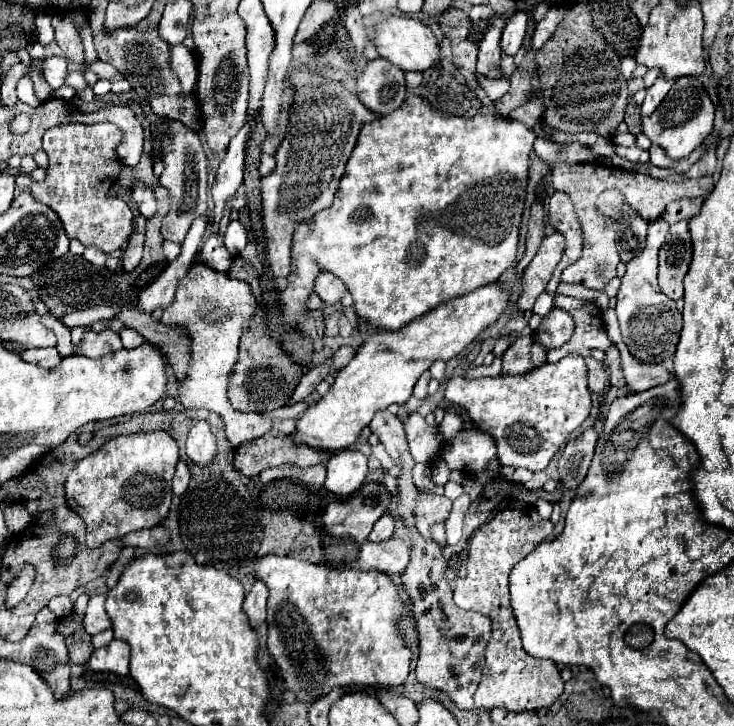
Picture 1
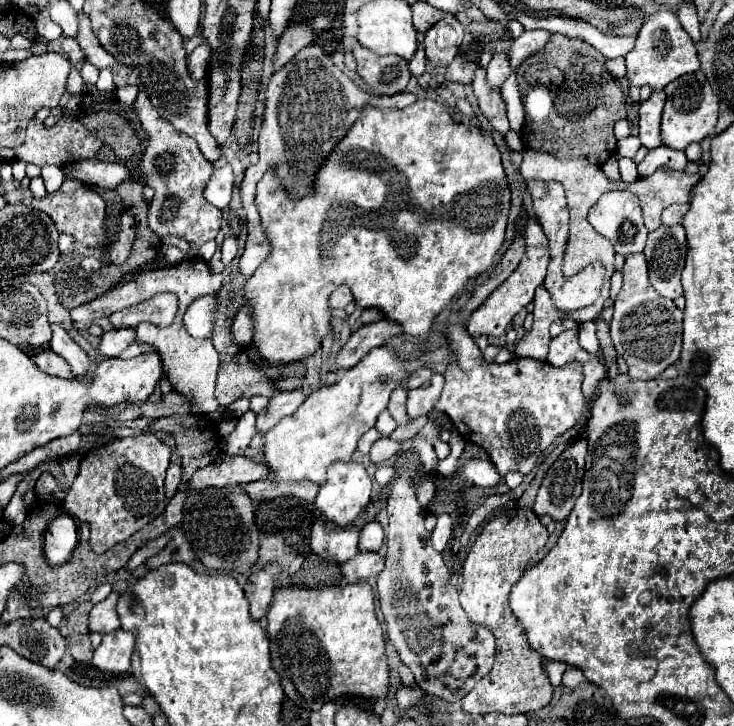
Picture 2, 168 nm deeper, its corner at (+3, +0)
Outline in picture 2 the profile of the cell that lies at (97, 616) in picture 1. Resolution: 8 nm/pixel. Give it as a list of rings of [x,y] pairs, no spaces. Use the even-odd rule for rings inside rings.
[[[110,593],[104,601],[96,603],[90,611],[90,617],[88,617],[88,627],[90,631],[94,633],[114,633],[118,627],[120,627],[120,621],[118,621],[118,613],[116,613],[116,599],[120,595],[118,593]]]

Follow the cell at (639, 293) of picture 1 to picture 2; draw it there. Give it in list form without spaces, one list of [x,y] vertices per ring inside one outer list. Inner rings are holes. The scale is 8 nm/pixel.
[[[644,253],[628,255],[624,269],[624,285],[614,303],[614,315],[610,321],[612,343],[618,355],[628,363],[630,381],[656,379],[666,367],[680,359],[682,347],[682,311],[668,299],[660,297],[650,285]]]

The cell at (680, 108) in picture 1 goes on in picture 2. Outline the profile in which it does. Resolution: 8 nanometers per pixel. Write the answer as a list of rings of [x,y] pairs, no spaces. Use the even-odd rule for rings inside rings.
[[[696,71],[696,75],[682,75],[666,85],[666,105],[662,111],[660,137],[662,143],[670,149],[684,151],[692,143],[700,143],[704,137],[712,133],[718,121],[718,99],[704,75],[704,71]]]

